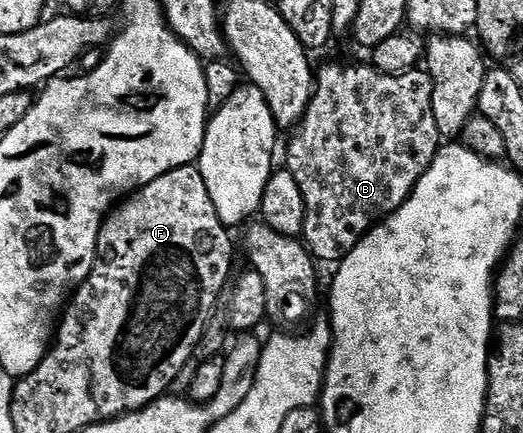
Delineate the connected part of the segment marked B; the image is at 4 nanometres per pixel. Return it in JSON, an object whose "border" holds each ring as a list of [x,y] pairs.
{"border":[[[327,64],[323,69],[316,71],[313,76],[311,101],[309,102],[303,119],[290,133],[291,141],[287,144],[286,171],[293,174],[297,186],[301,186],[301,198],[305,198],[305,226],[303,227],[302,243],[316,261],[332,260],[338,262],[344,256],[348,256],[361,242],[361,238],[381,220],[387,219],[394,214],[411,196],[417,182],[429,170],[433,158],[441,147],[441,137],[437,130],[437,118],[433,118],[433,88],[431,86],[431,74],[426,70],[416,70],[405,74],[385,74],[379,72],[373,66],[363,64],[351,64],[346,68],[343,64]]]}

